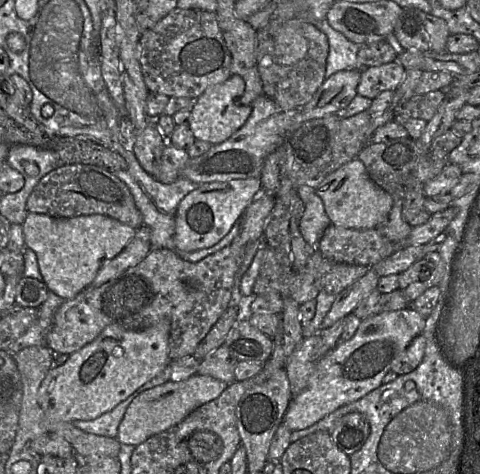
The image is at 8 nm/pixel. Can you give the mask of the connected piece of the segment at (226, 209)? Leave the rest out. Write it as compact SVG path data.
M260 177L212 182L199 185L179 203L176 211L174 242L176 249L194 252L215 246L231 230L246 208L260 195Z

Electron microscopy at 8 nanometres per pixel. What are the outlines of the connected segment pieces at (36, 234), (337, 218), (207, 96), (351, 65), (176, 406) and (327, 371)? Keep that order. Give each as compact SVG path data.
M28 213L23 223L25 246L37 256L40 273L48 290L71 300L91 286L100 268L116 257L134 238L137 230L105 215L57 218Z
M354 158L333 173L314 183L331 224L354 229L375 229L386 223L393 206L393 197L369 177L363 162Z
M231 74L225 82L208 88L199 96L193 105L189 119L189 126L195 138L215 145L224 142L240 129L252 112L251 105L243 105L240 102L244 92L243 78Z
M303 11L296 15L297 19L314 25L325 33L328 38L328 57L325 78L343 70L358 68L357 52L359 45L348 40L342 33L334 30L326 19L316 20L309 11Z
M194 375L185 381L171 382L146 390L128 407L119 425L120 444L138 446L150 437L169 430L185 420L193 411L216 398L229 385L207 375Z
M411 307L382 312L361 320L350 340L339 342L318 361L306 388L292 396L282 423L292 432L306 429L337 408L381 386L394 360L417 335L423 333L426 325L427 318Z

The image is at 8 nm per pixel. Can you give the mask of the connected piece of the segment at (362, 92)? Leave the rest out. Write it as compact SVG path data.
M396 60L380 66L361 69L357 95L375 99L383 91L396 91L405 77L406 69Z

